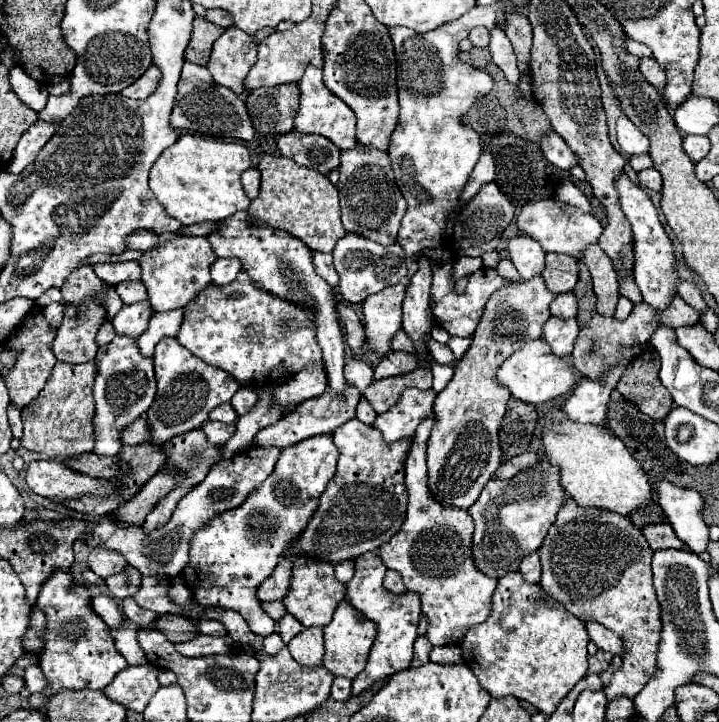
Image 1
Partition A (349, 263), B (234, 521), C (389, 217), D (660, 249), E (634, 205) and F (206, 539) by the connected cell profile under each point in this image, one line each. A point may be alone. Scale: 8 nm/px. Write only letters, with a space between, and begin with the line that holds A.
A
B F
C
D E

